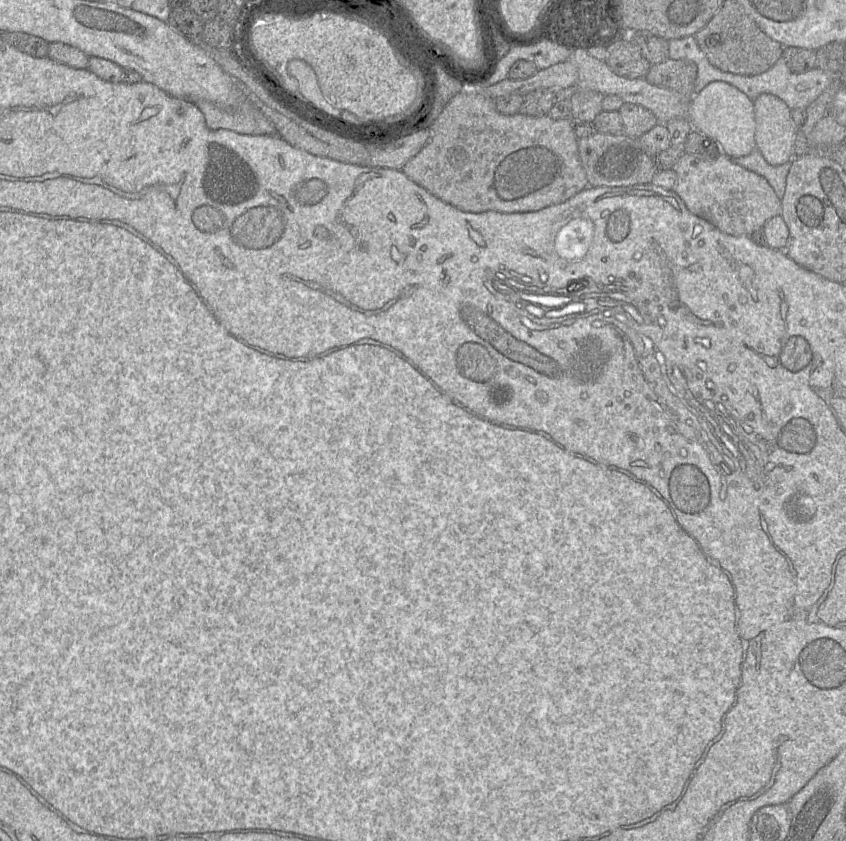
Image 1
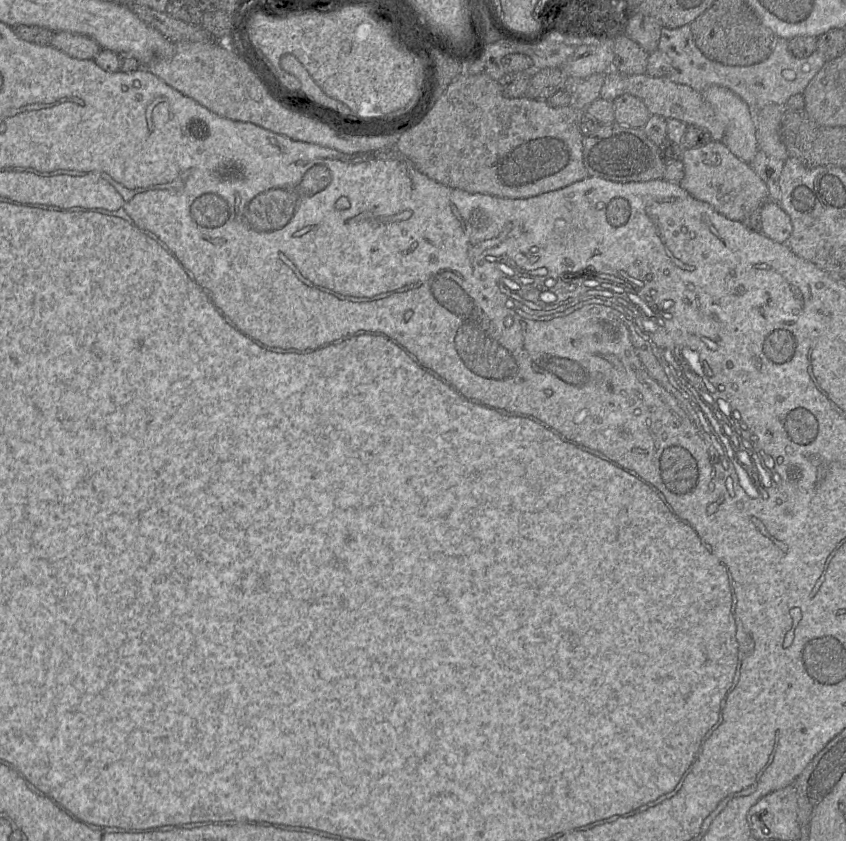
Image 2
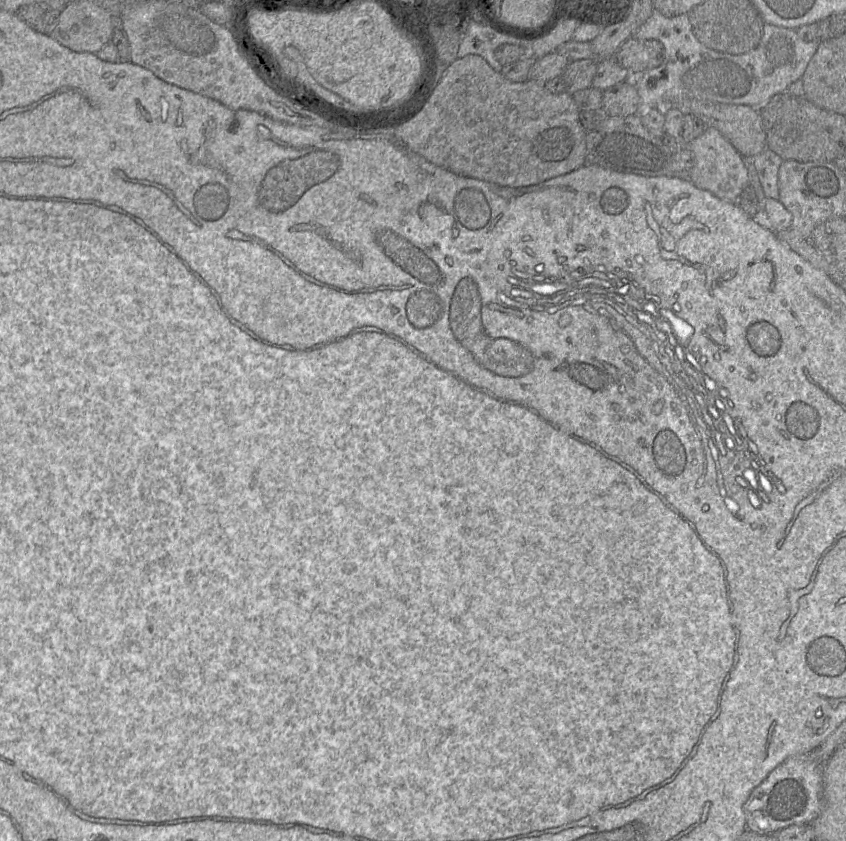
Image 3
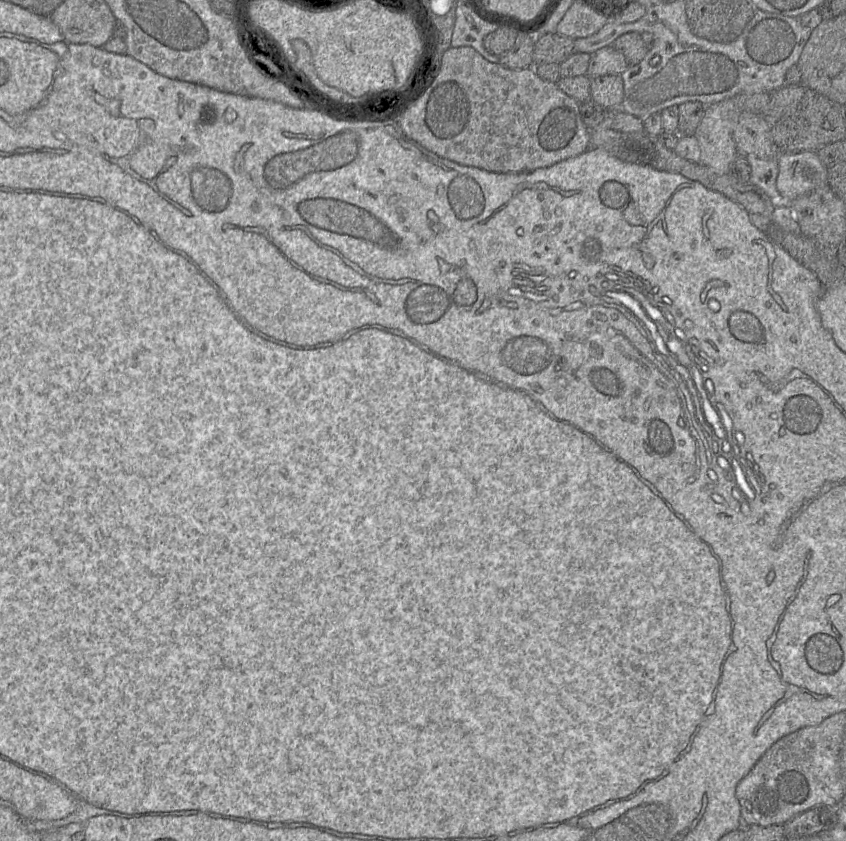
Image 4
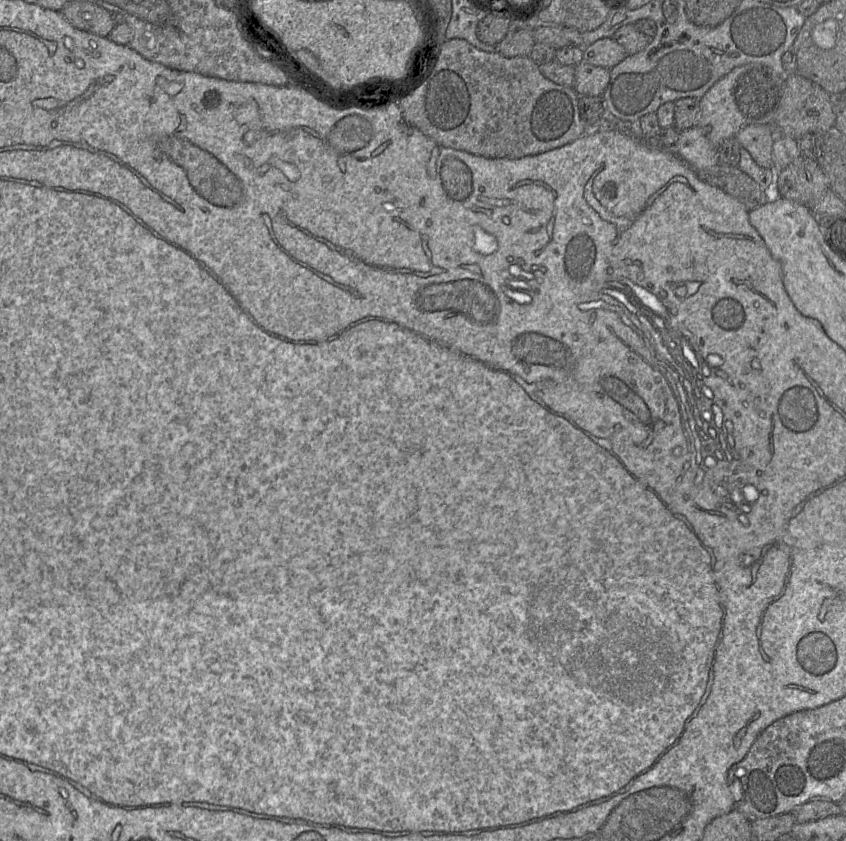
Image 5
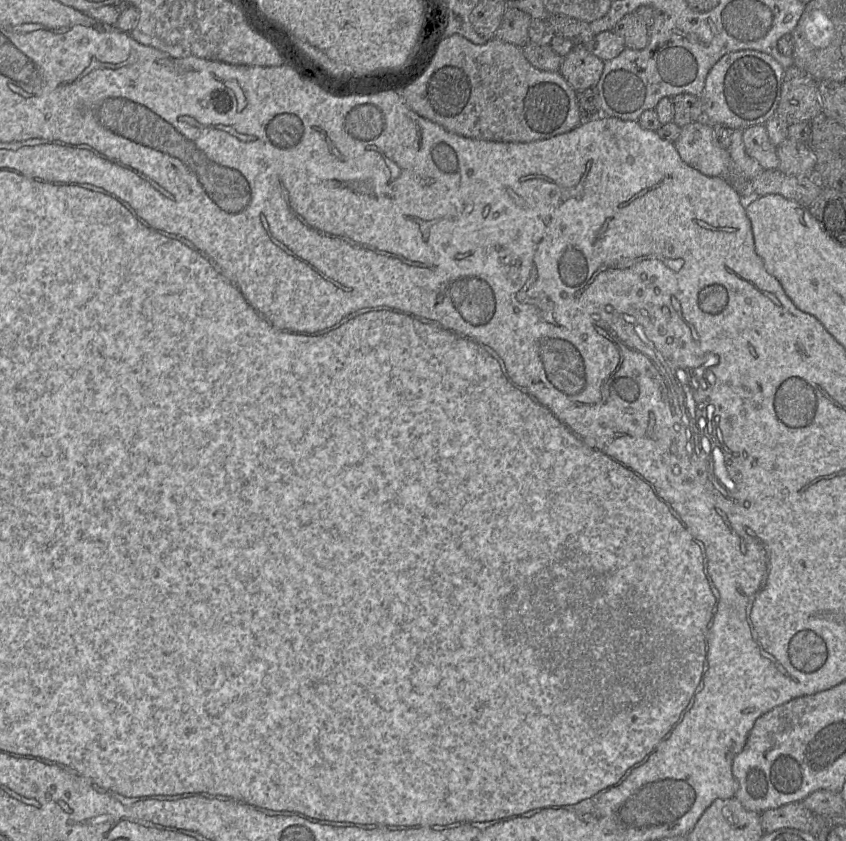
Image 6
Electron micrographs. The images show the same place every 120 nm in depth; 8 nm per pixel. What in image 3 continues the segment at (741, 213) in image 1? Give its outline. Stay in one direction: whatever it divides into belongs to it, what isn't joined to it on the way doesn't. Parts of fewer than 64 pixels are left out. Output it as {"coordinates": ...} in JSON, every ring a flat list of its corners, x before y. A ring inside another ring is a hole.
{"coordinates":[[706,127,703,134,686,146,694,156,694,166,687,175,675,175,688,178,696,187,709,191,716,197,731,203,736,203,738,196,749,185,748,170,744,163,744,157,733,145,714,127]]}

